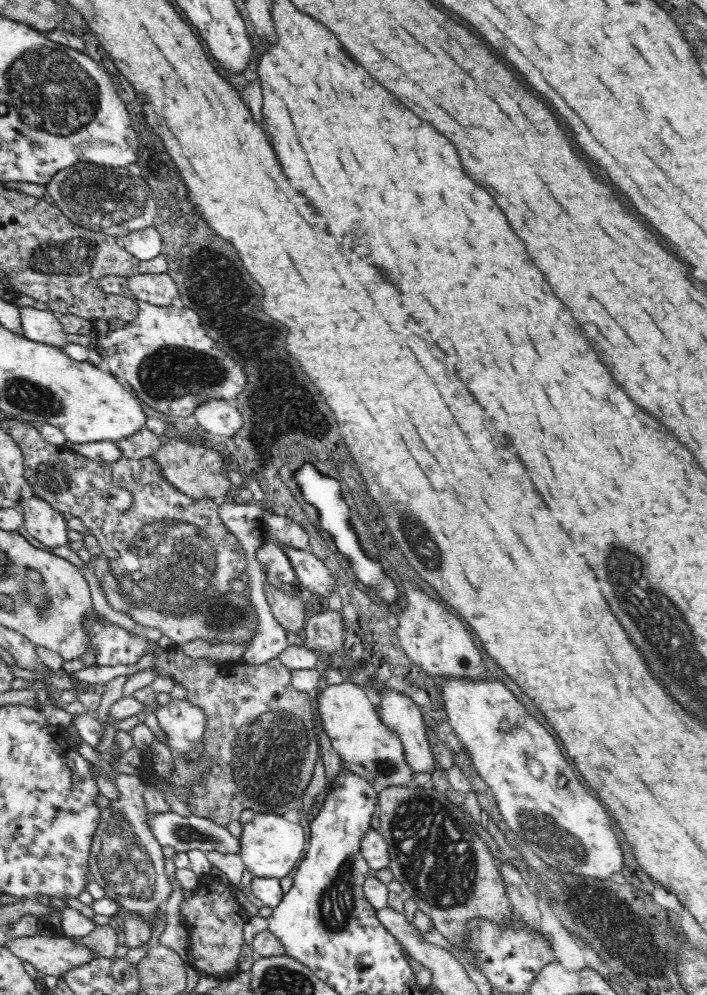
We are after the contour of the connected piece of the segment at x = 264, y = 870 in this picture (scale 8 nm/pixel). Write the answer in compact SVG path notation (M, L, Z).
M255 813L250 822L242 825L239 842L239 856L245 869L258 878L284 878L298 868L306 854L306 836L300 823L290 822L279 814Z

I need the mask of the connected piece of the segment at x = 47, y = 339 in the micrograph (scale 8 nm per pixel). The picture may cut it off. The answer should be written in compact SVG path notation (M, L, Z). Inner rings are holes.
M30 306L19 308L20 323L22 323L22 336L34 342L54 345L64 348L69 342L62 323L52 310L36 310Z

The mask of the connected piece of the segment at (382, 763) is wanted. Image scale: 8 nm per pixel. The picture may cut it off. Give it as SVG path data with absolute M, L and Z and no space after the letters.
M346 681L327 686L318 696L313 696L313 700L316 719L320 719L318 725L322 725L332 747L346 765L351 764L356 769L362 766L364 772L370 773L374 784L382 788L415 785L415 773L406 763L406 753L399 735L383 724L360 685Z

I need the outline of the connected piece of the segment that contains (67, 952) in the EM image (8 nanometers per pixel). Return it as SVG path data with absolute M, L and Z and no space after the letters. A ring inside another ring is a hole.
M36 934L8 938L5 947L20 960L30 962L40 975L58 978L65 972L98 958L93 956L91 950L66 936L49 937Z

